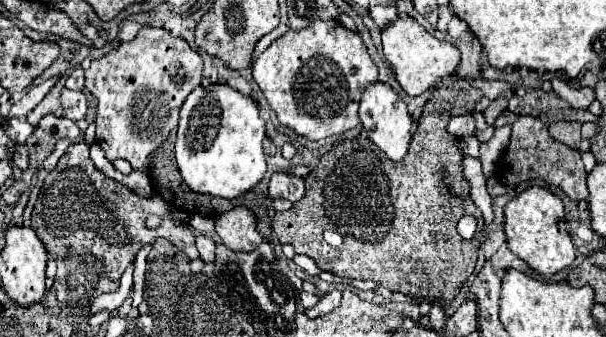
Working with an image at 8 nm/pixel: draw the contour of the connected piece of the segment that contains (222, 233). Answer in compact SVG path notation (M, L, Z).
M243 205L219 215L215 219L215 231L233 251L253 251L263 241L257 231L255 213Z

